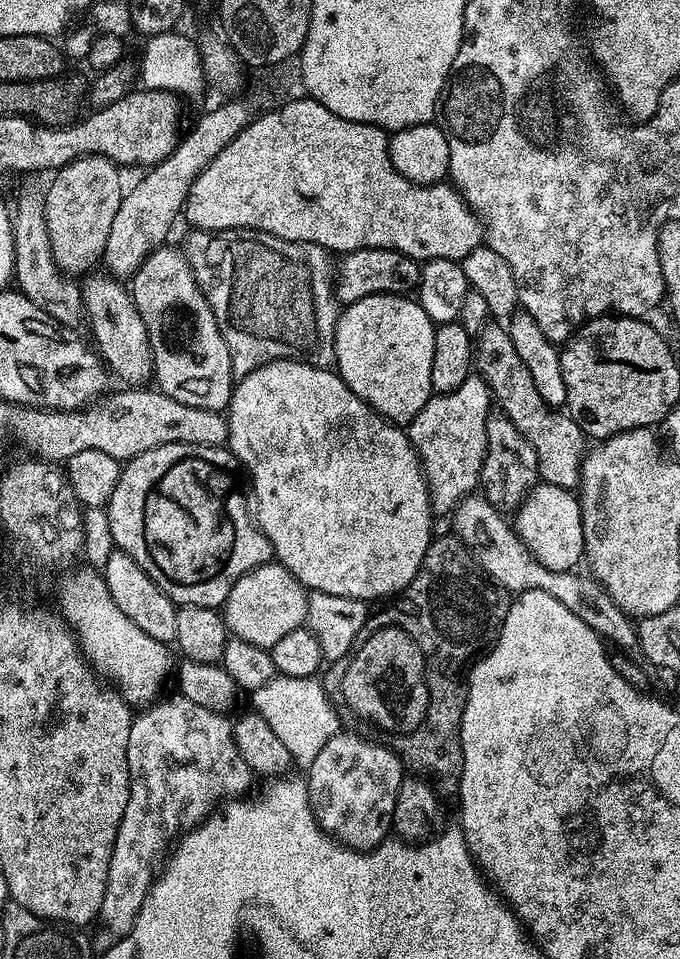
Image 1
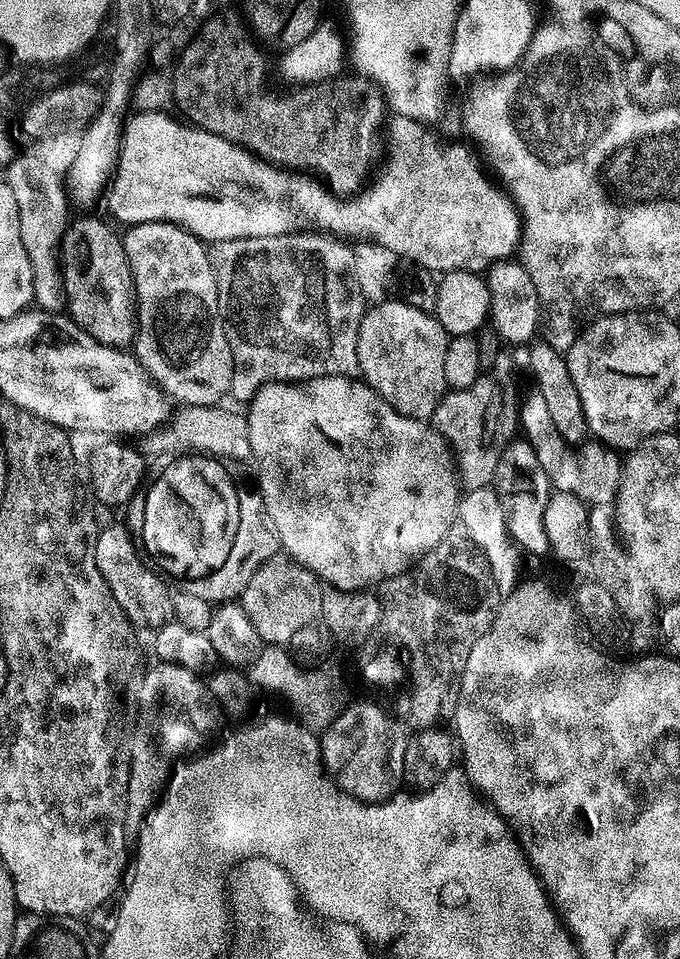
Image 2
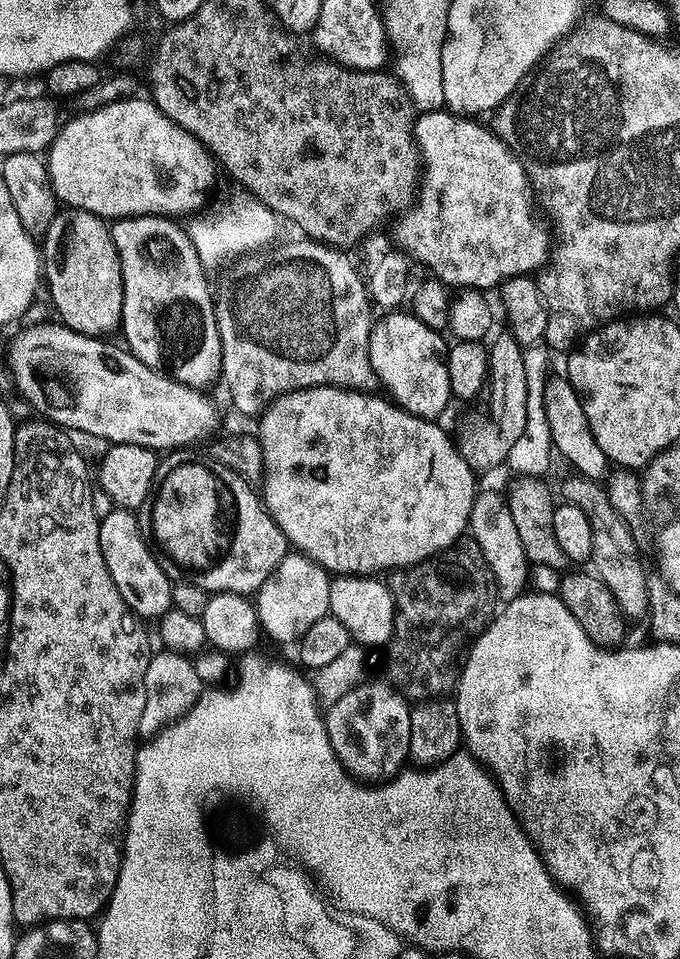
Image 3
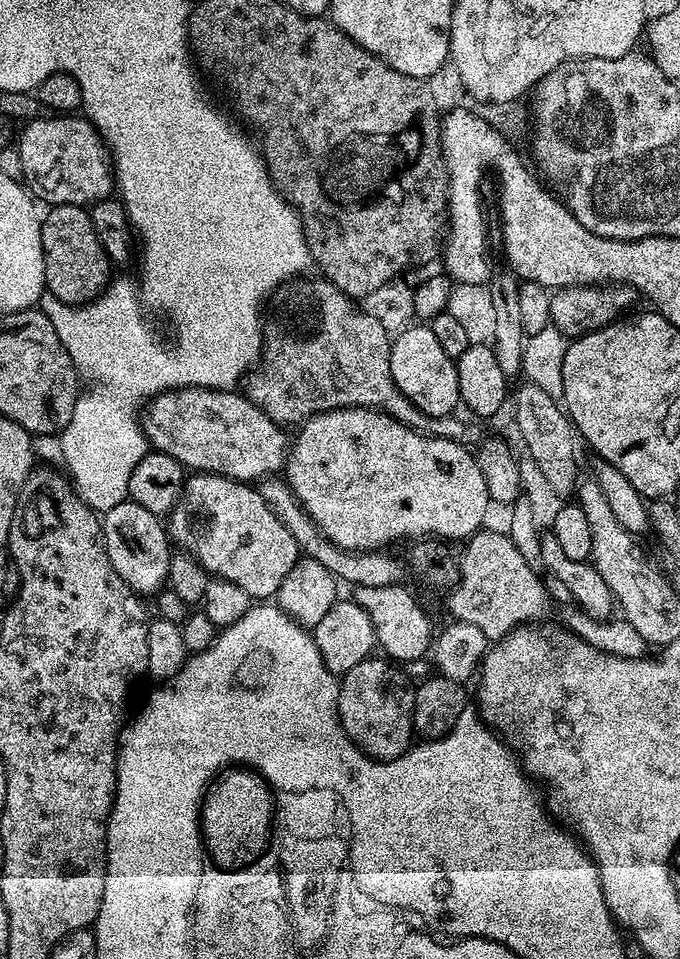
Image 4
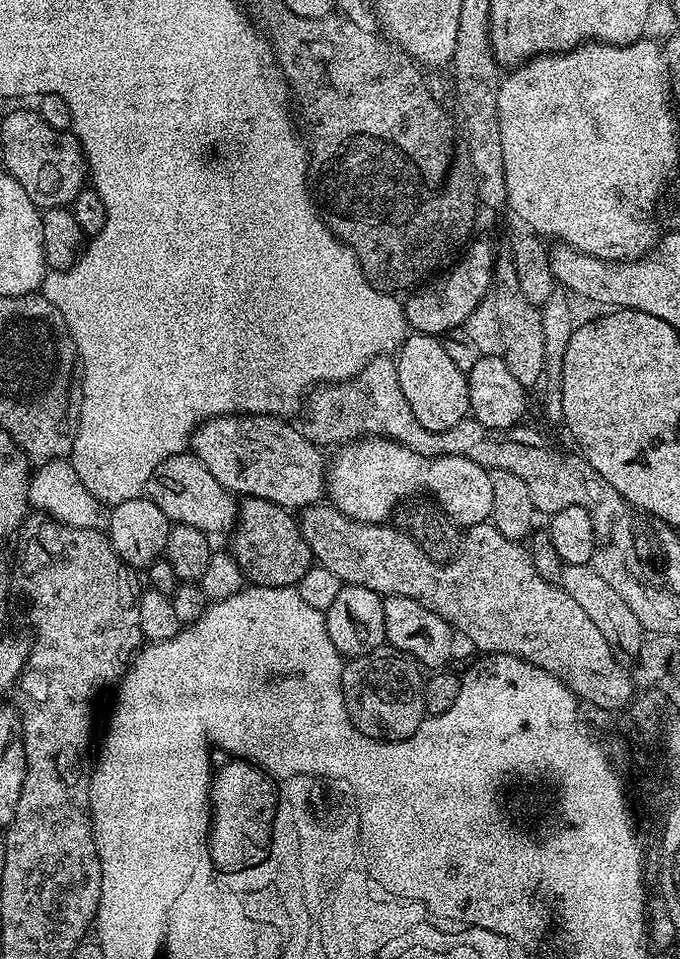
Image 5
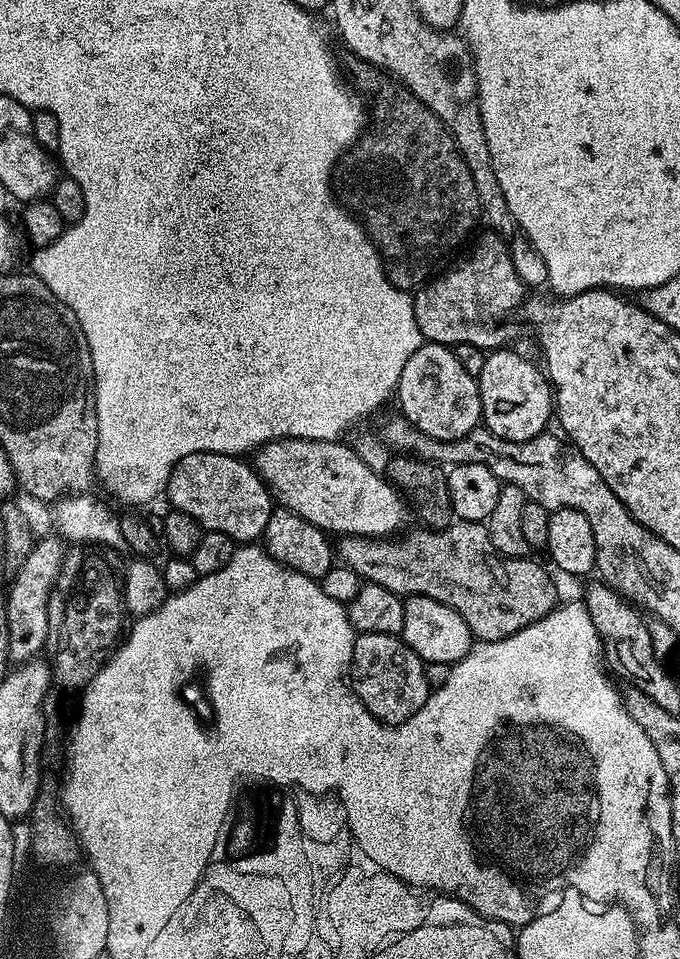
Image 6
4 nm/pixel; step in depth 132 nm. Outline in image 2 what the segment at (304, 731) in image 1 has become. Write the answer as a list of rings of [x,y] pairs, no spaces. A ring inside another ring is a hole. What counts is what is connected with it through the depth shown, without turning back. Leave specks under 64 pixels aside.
[[[265,645],[259,658],[249,667],[248,677],[261,691],[264,689],[282,698],[296,714],[295,719],[312,732],[325,731],[343,711],[347,701],[344,674],[338,663],[328,658],[314,667],[303,666],[281,645]]]

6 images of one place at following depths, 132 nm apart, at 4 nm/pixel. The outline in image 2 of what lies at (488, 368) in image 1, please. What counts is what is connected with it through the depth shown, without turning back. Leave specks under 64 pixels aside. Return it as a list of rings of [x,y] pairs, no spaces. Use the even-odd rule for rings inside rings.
[[[535,390],[523,393],[519,401],[519,431],[523,439],[534,450],[534,458],[538,458],[538,466],[546,474],[549,485],[555,491],[574,494],[582,503],[595,506],[595,504],[615,505],[616,491],[620,489],[620,469],[622,460],[607,444],[599,442],[581,443],[579,446],[567,444],[558,434],[554,422],[542,394]]]

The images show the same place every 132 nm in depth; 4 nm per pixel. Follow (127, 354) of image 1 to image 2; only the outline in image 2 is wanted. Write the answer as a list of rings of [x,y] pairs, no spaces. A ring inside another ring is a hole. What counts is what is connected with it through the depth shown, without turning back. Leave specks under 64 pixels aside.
[[[86,214],[82,220],[73,219],[64,229],[58,249],[60,267],[64,273],[64,298],[67,315],[86,334],[90,334],[99,344],[111,348],[127,349],[136,335],[136,310],[134,307],[134,289],[132,274],[128,271],[128,259],[124,253],[124,241],[111,228],[107,219],[94,220]]]

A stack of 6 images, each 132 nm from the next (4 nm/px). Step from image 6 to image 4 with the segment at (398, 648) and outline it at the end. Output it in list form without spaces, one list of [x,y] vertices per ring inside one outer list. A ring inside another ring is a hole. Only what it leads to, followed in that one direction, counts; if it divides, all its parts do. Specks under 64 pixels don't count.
[[[387,659],[360,660],[349,672],[343,673],[338,684],[336,705],[340,711],[340,725],[356,747],[373,760],[393,760],[407,752],[413,743],[412,711],[415,694],[410,682],[399,672],[395,663]]]

